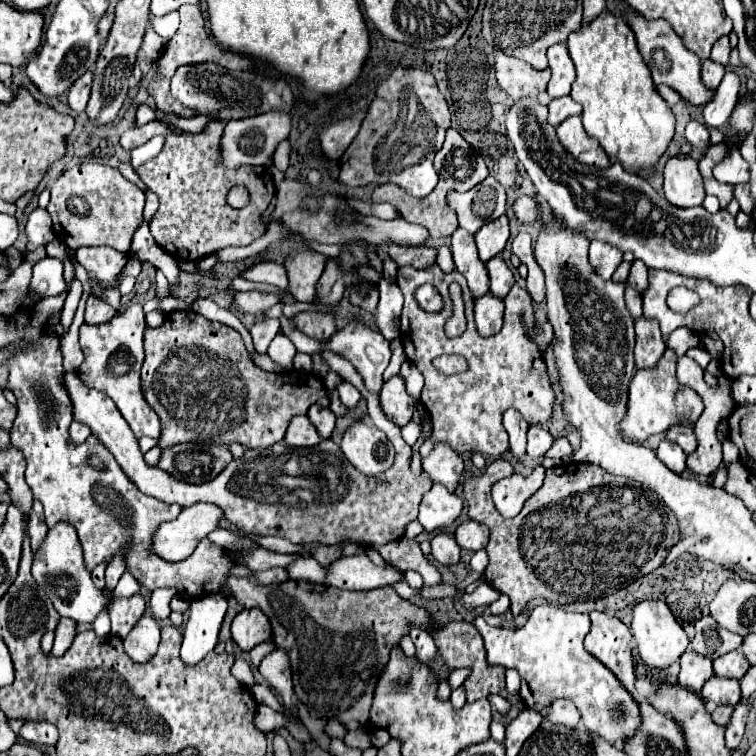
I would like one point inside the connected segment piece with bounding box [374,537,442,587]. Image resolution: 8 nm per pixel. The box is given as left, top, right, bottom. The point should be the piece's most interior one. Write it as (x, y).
(405, 554)

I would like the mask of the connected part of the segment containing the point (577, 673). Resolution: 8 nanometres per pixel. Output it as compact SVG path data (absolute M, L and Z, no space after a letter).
M554 605L536 607L528 623L520 629L516 627L494 627L486 623L484 617L476 617L472 621L480 631L488 663L504 665L508 669L516 669L522 679L520 697L528 705L528 709L546 715L546 705L558 697L572 699L582 715L582 723L588 731L598 733L614 747L622 749L624 741L640 729L640 705L636 705L634 697L620 685L616 675L596 661L592 653L588 653L582 645L588 629L590 617L586 613L568 613Z

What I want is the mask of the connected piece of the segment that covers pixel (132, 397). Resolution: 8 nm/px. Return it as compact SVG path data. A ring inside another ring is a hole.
M130 305L122 315L112 317L112 321L106 321L104 325L82 325L80 347L84 353L84 361L76 373L84 381L84 385L106 393L116 403L118 411L134 431L136 439L140 437L158 439L160 435L158 415L146 403L140 389L140 367L144 361L144 349L142 349L144 329L146 323L144 323L142 305Z

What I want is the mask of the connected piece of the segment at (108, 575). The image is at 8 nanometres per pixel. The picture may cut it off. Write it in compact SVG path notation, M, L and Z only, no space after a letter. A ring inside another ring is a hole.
M126 547L120 549L118 555L115 555L105 570L105 582L108 590L115 588L120 577L126 571L126 565L124 563L125 549Z

